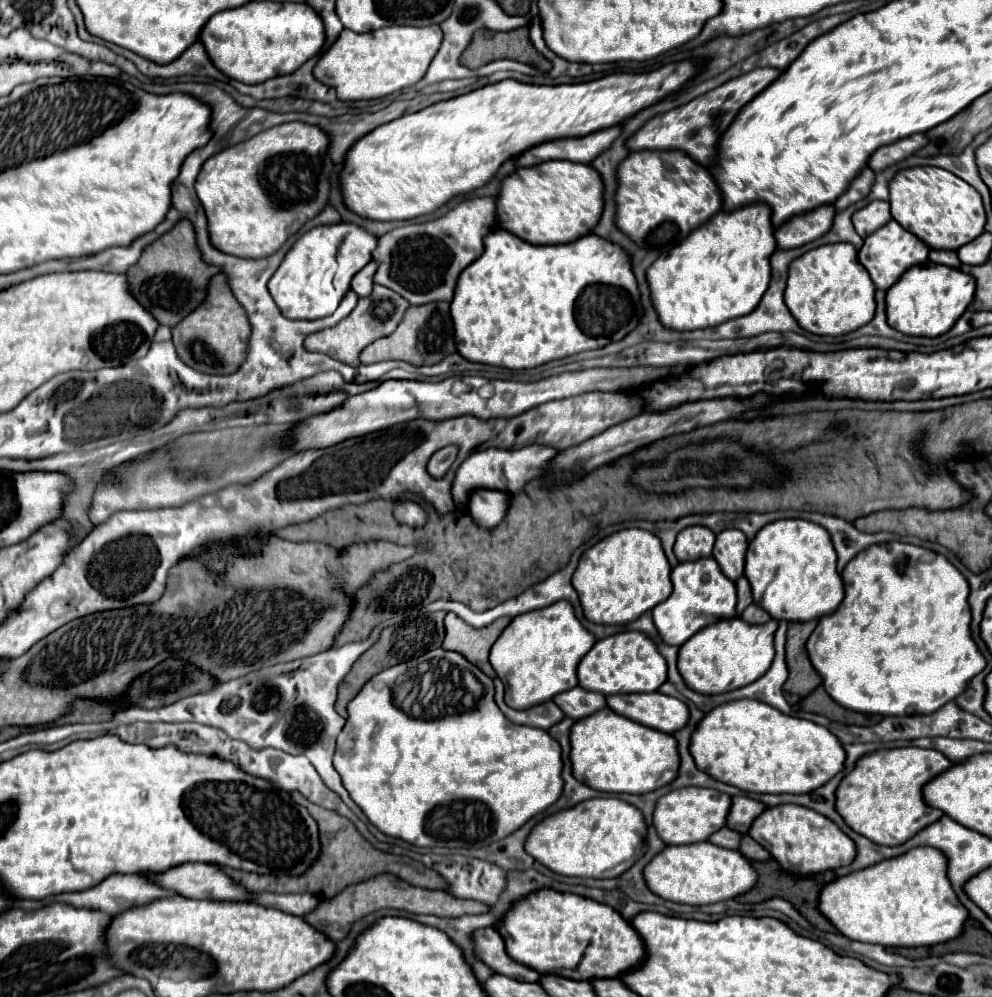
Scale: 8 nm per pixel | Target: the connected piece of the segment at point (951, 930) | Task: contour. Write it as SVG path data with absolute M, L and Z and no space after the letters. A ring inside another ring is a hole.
M915 847L899 857L883 859L861 871L853 871L827 883L819 893L819 911L849 939L879 943L883 947L921 947L955 939L963 931L967 911L951 889L947 879L947 859L935 847Z

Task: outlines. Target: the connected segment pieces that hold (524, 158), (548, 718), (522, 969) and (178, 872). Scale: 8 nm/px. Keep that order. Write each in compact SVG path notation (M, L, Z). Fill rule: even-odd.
M611 127L611 129L603 129L599 133L591 133L585 137L547 141L543 145L537 145L535 149L525 151L517 161L523 167L533 167L533 165L553 161L553 159L591 163L613 145L613 141L621 135L621 131L623 131L621 127Z
M493 679L495 683L495 701L499 705L499 709L503 711L503 715L517 723L517 725L529 725L529 727L541 727L541 729L549 729L553 723L559 723L563 719L563 711L553 703L553 701L545 701L537 707L529 707L523 711L511 709L505 705L503 701L503 685L499 679Z
M479 929L475 931L475 947L483 951L483 959L495 973L519 979L519 981L539 981L541 973L513 961L505 951L505 941L495 929Z
M183 863L179 867L173 867L165 873L159 875L151 875L147 873L147 877L151 877L155 883L159 883L161 887L167 889L175 889L179 895L189 897L189 899L209 899L209 901L247 901L251 895L243 885L235 883L231 877L227 877L225 871L221 871L215 865L203 865L203 863Z

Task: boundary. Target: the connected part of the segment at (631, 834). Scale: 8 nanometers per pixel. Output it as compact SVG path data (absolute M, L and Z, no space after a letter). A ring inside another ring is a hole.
M595 797L541 819L525 839L525 851L559 875L613 879L627 871L645 851L647 825L633 805L617 797Z

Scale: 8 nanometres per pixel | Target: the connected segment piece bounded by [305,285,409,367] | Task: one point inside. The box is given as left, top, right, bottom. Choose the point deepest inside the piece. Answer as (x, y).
(374, 317)

